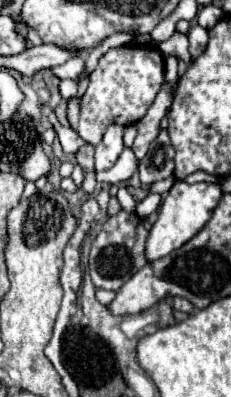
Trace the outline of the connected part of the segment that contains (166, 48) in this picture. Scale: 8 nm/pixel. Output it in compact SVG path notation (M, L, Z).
M174 32L168 40L156 44L158 52L162 54L162 58L168 58L168 56L174 56L178 60L184 60L184 62L190 62L190 54L188 54L188 36L182 34L182 32Z

